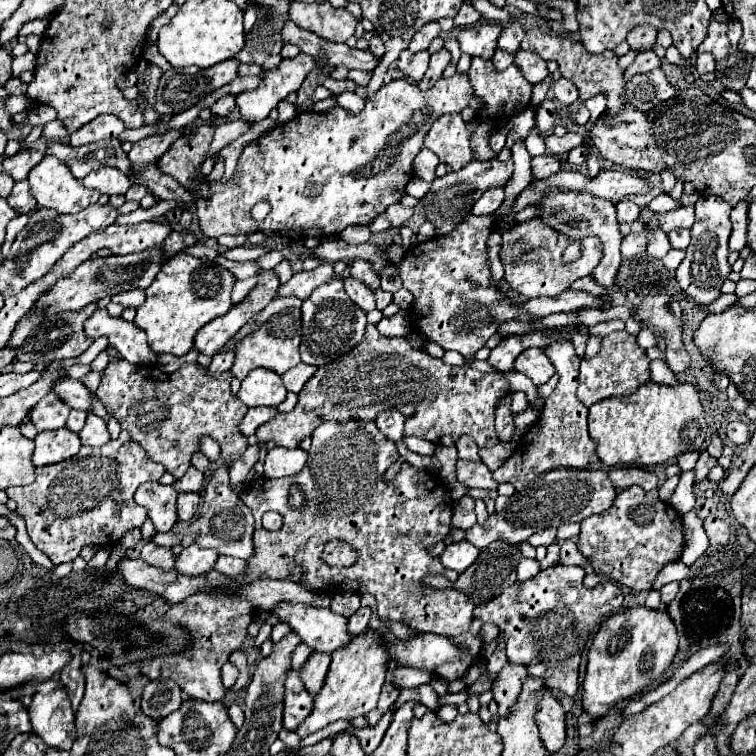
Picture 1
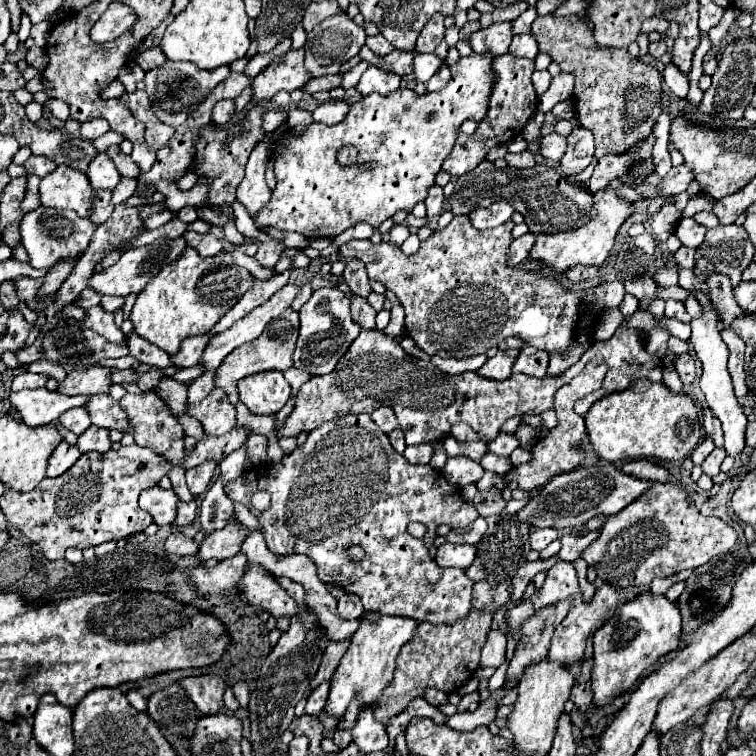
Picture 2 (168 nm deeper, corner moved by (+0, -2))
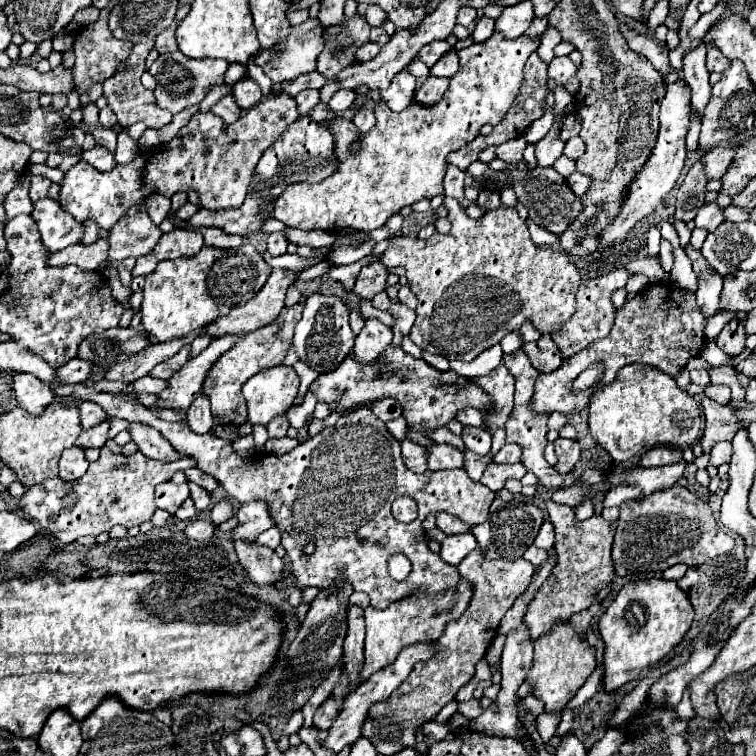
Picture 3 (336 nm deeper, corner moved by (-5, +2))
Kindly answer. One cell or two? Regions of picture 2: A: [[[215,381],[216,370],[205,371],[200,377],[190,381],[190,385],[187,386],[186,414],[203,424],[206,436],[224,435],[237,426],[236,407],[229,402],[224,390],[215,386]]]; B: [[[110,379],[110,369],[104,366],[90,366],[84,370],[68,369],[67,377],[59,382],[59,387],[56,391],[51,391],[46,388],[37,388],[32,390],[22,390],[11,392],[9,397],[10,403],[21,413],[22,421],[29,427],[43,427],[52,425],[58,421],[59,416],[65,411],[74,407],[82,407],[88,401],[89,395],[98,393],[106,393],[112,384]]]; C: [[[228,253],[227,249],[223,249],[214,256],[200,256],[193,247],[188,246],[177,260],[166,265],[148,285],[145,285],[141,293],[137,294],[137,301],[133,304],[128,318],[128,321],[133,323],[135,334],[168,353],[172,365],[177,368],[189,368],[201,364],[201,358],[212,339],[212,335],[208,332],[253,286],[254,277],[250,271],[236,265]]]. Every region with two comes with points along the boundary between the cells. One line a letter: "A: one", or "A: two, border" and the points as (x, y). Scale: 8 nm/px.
A: two, border (215, 387), (199, 401), (193, 403), (187, 401)
B: two, border (55, 391), (69, 395), (82, 393), (87, 396)
C: two, border (207, 334), (200, 333), (187, 336), (179, 345), (178, 350), (171, 356)

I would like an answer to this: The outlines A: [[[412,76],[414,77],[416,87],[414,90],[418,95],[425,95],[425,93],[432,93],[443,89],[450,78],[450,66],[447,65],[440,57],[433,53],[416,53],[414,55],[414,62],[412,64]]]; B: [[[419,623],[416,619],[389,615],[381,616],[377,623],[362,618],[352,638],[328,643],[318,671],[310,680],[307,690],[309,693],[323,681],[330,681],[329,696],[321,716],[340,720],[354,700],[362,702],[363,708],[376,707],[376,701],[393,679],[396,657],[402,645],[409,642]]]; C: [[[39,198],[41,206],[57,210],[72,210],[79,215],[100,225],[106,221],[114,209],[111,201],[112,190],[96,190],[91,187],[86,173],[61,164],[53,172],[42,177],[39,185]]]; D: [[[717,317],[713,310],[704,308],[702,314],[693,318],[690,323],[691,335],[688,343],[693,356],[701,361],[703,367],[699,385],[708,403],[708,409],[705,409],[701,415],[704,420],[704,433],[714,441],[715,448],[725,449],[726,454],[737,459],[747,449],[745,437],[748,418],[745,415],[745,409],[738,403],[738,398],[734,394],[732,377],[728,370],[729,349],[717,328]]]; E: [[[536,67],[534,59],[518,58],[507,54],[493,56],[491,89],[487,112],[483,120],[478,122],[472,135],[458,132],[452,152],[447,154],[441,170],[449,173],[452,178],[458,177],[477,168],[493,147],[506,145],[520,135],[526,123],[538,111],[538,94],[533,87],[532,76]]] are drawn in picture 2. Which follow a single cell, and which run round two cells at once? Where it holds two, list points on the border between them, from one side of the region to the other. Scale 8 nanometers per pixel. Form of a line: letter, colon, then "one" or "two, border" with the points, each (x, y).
A: two, border (443, 61), (426, 81), (417, 83)
B: two, border (351, 638), (340, 659), (330, 680)
C: one
D: two, border (708, 408), (716, 416), (722, 428), (724, 448)
E: one

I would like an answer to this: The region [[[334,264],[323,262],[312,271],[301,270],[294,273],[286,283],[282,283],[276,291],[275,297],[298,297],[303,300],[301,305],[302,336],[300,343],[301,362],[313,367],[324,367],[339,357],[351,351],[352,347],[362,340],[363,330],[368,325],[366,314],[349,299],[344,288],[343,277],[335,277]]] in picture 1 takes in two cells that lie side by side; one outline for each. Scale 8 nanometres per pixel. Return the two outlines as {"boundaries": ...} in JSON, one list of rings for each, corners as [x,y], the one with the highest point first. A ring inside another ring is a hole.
{"boundaries":[[[[323,262],[312,271],[301,270],[294,273],[286,283],[280,284],[275,297],[298,297],[305,300],[319,285],[334,278],[334,272],[334,264],[328,262]]],[[[343,277],[328,279],[302,302],[300,307],[302,313],[301,362],[317,368],[324,367],[361,342],[368,319],[366,314],[349,299],[345,292]]]]}

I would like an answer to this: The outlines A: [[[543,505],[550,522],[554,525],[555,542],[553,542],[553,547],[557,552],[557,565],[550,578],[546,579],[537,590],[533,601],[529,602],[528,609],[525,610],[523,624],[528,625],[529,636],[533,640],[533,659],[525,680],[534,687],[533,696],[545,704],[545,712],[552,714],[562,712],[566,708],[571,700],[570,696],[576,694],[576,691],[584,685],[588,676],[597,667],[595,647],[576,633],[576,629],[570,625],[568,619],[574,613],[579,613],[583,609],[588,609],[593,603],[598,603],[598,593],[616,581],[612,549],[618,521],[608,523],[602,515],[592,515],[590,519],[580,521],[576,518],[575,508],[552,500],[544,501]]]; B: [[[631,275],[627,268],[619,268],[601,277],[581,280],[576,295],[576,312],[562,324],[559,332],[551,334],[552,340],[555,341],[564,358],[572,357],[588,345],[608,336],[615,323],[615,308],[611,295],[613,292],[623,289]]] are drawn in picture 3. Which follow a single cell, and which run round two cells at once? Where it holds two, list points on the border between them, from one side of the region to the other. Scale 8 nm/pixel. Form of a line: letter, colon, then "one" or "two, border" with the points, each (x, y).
A: two, border (567, 620), (560, 619), (542, 636), (538, 636), (533, 640)
B: one

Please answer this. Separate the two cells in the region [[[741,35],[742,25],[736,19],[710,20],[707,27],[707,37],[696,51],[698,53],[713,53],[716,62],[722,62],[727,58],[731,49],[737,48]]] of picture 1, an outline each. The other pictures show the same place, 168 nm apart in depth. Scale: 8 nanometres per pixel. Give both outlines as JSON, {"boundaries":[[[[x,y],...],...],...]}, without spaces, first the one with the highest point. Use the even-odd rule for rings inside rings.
{"boundaries":[[[[727,19],[728,22],[728,32],[727,37],[733,48],[737,48],[738,41],[741,39],[742,35],[742,25],[738,23],[736,19]]],[[[727,19],[721,21],[710,20],[707,27],[707,37],[701,46],[697,48],[698,53],[710,52],[715,56],[716,62],[722,62],[727,54],[733,49],[727,37]]]]}

